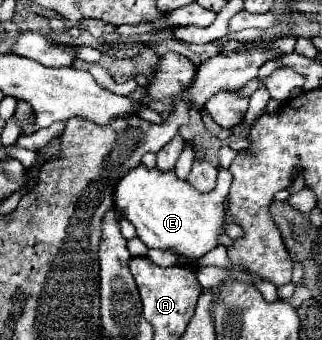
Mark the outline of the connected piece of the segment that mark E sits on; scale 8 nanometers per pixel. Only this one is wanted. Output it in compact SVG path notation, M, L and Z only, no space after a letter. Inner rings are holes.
M139 164L117 182L113 192L115 210L123 212L135 226L137 236L147 248L173 248L177 254L197 260L217 246L217 236L223 232L225 198L233 177L228 169L220 169L218 174L215 190L201 194L179 180L175 170L159 170Z

